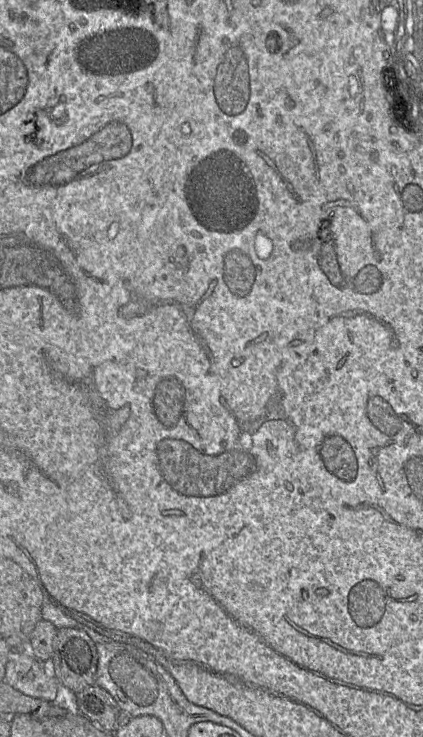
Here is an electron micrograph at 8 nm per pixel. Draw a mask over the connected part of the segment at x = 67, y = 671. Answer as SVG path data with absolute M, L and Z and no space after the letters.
M58 629L51 661L59 683L73 692L78 693L95 684L98 652L93 640L83 630Z

